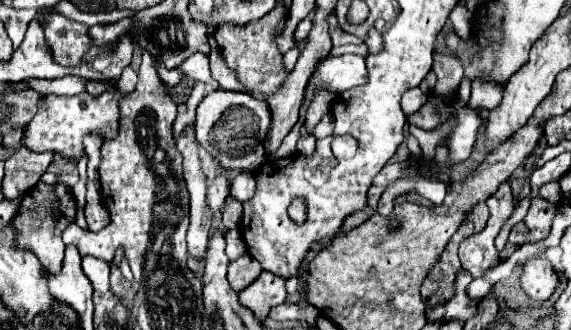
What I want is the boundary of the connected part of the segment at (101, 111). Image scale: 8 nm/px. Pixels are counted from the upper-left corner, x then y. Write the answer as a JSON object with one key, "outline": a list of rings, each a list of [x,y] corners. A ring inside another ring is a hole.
{"outline":[[[127,66],[123,70],[121,80],[117,82],[117,88],[107,90],[99,96],[91,96],[87,92],[77,94],[77,96],[55,96],[55,94],[45,96],[43,104],[39,106],[39,112],[35,114],[35,118],[25,130],[25,136],[23,136],[25,148],[33,152],[47,152],[47,150],[57,152],[59,156],[75,160],[75,162],[81,160],[85,156],[85,146],[83,146],[85,136],[93,134],[93,136],[99,136],[103,142],[113,140],[117,136],[119,100],[131,94],[135,90],[135,84],[137,84],[137,72],[131,66]]]}

